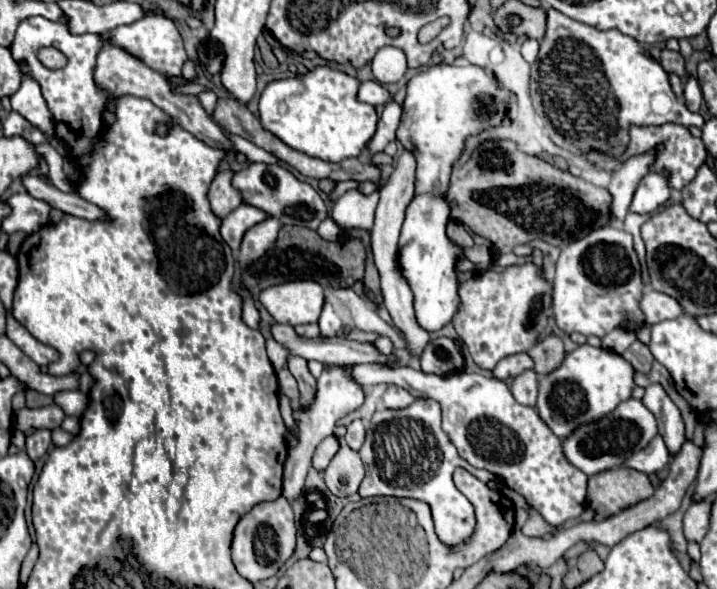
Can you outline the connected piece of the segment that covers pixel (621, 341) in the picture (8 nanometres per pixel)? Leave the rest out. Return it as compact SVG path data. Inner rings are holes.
M618 327L618 329L612 329L612 331L602 339L602 347L608 349L608 351L614 351L614 353L624 353L634 341L636 341L634 331L624 329L624 327Z

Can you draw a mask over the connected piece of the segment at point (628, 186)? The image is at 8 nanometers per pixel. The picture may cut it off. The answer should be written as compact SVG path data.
M652 153L632 157L612 175L612 181L608 185L608 193L612 195L610 221L624 221L632 195L636 191L636 185L648 173L648 167L652 165L652 161L654 161Z

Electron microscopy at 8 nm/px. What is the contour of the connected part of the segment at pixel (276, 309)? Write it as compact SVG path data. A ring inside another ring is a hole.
M286 281L264 289L258 299L278 323L296 327L318 321L324 289L316 281Z

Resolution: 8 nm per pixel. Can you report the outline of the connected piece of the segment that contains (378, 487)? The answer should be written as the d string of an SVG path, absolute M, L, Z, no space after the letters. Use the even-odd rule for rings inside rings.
M416 399L410 407L404 409L376 411L370 419L360 457L366 467L366 477L358 491L360 497L392 495L428 503L432 509L436 533L448 545L460 543L464 541L464 537L470 537L476 525L473 505L465 504L465 497L458 493L452 483L454 469L466 467L466 471L484 481L490 489L498 491L498 481L490 471L476 469L458 455L448 433L442 429L440 403L432 399ZM460 521L462 525L466 523L466 527L460 527Z

